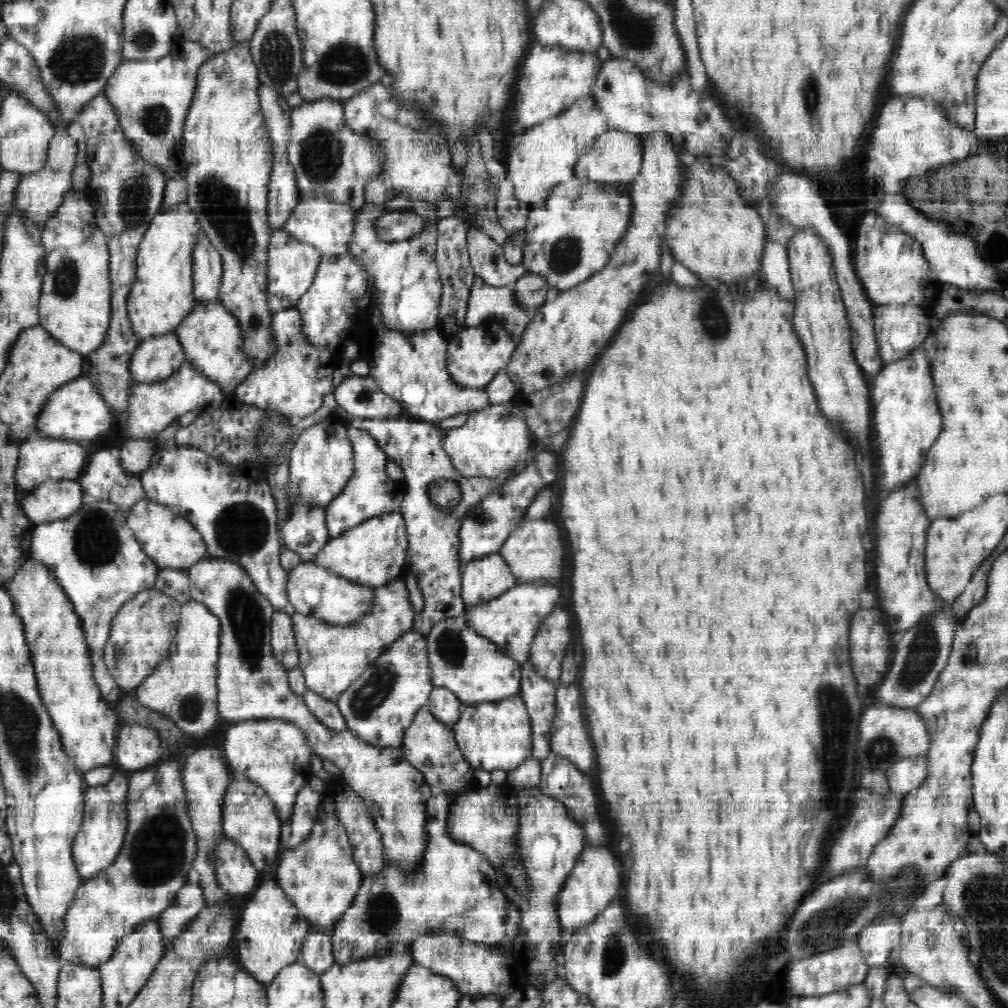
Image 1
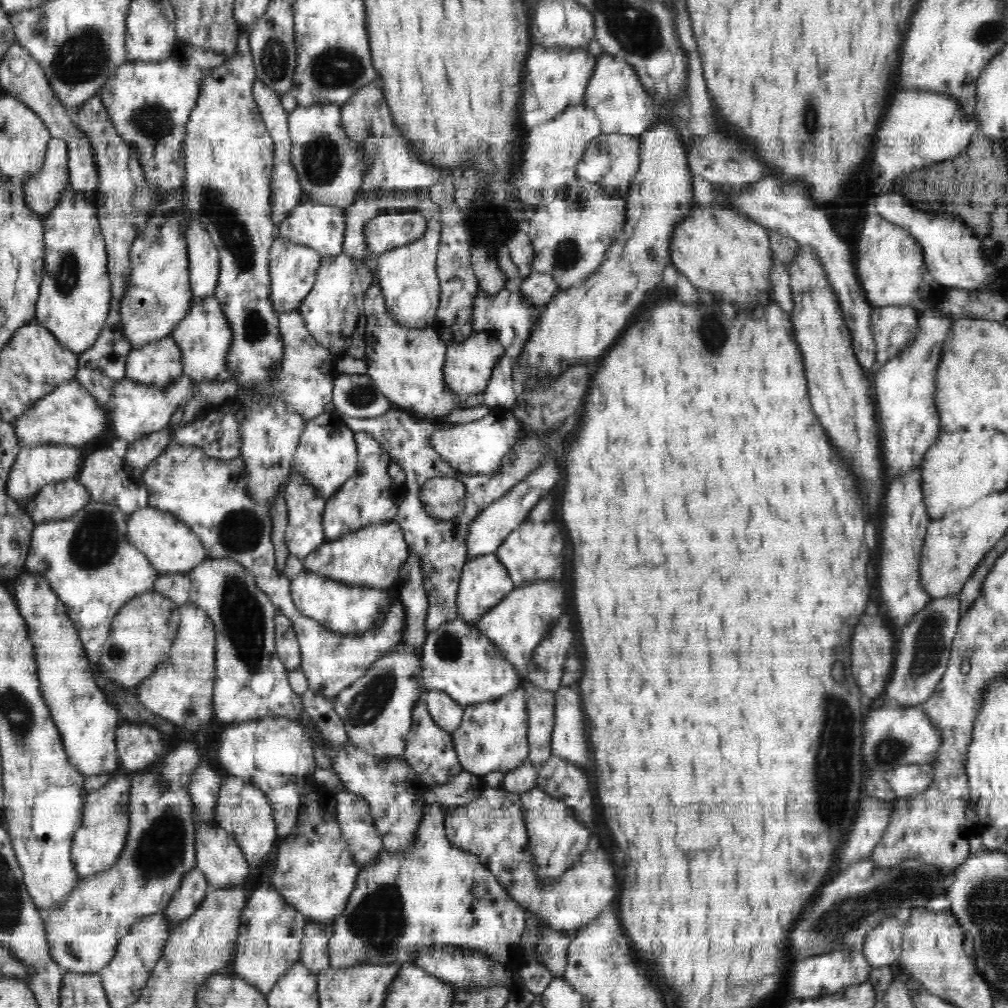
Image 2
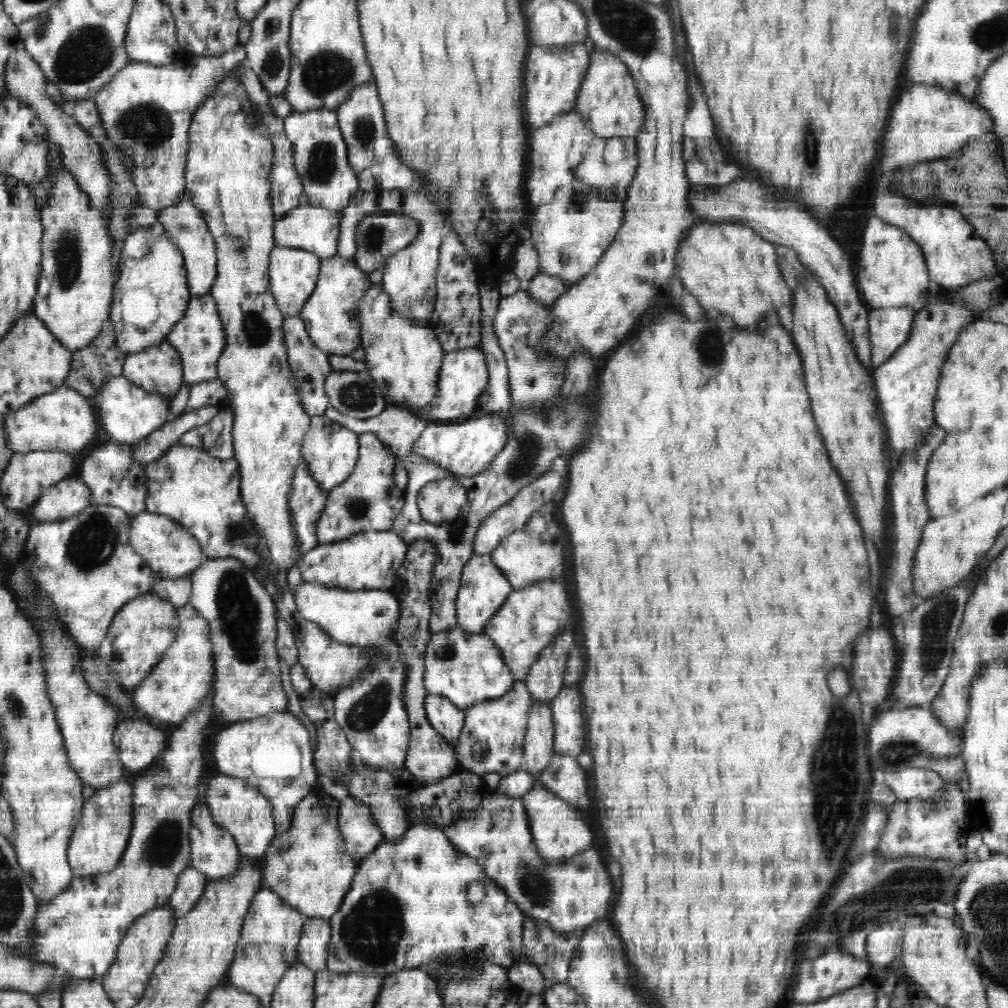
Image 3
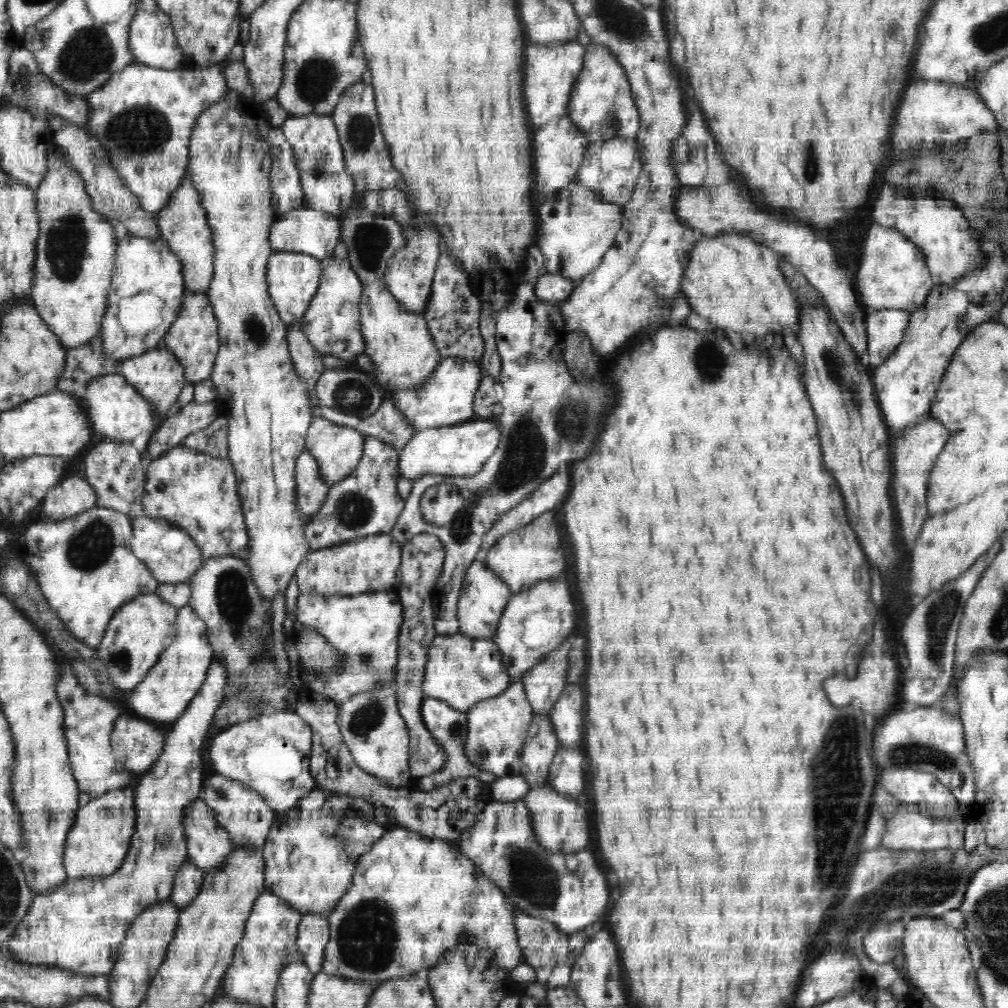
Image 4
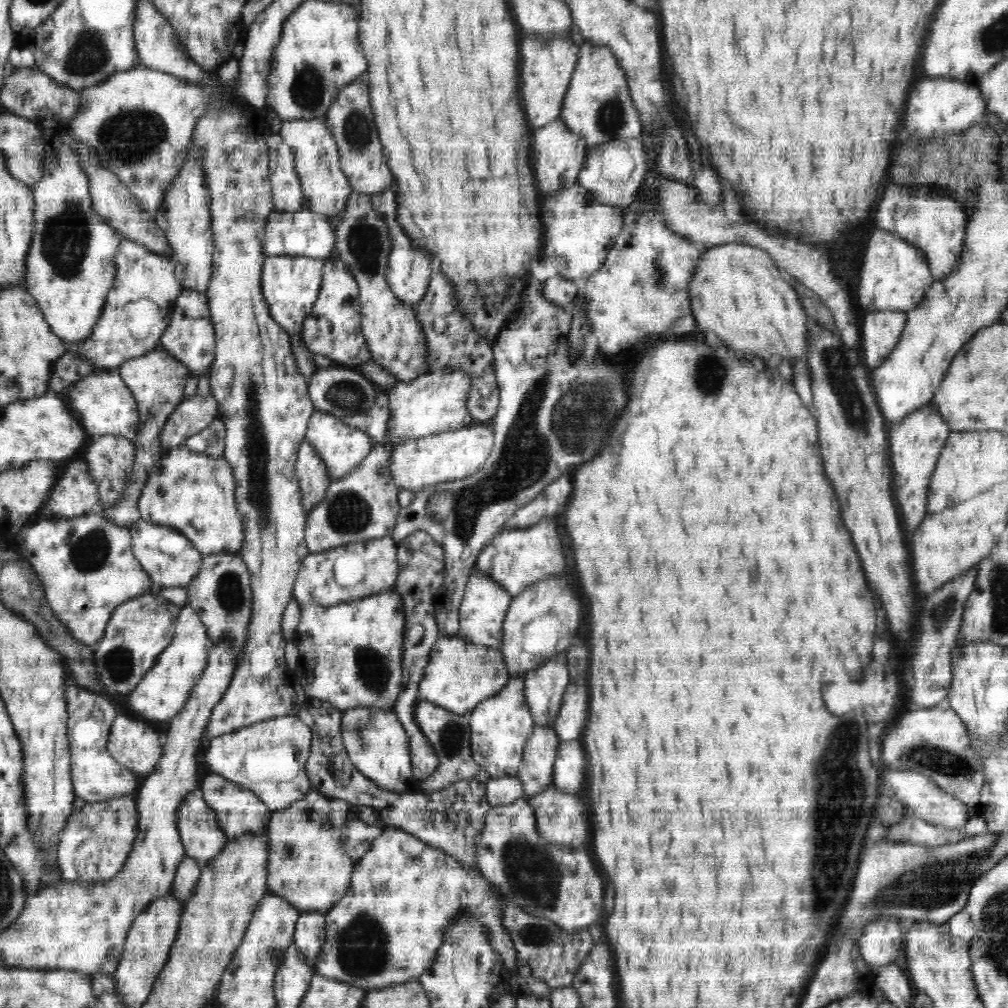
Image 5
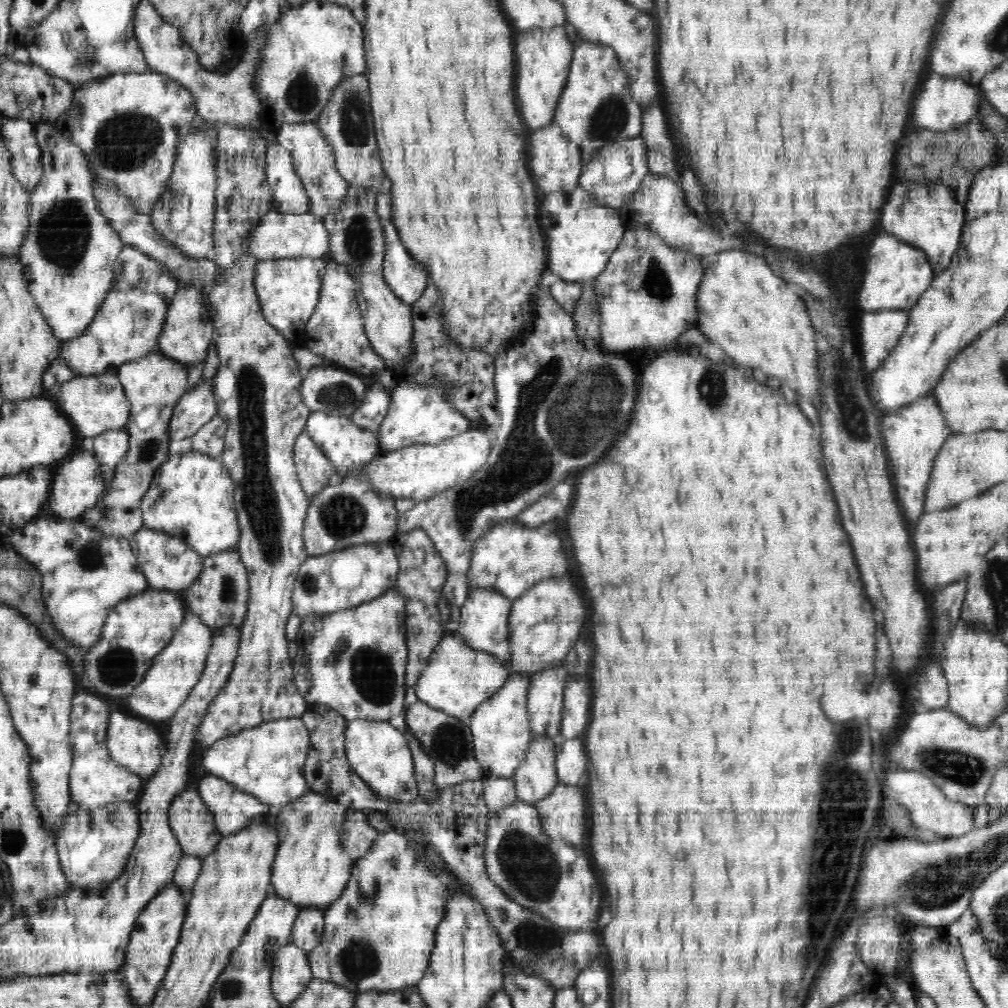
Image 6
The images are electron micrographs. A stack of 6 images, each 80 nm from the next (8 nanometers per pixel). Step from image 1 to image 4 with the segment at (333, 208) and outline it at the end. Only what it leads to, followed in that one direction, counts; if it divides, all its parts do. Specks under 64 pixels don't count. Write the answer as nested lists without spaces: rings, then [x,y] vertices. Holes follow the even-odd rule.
[[[305,204],[289,213],[277,215],[270,227],[270,249],[278,252],[310,254],[320,260],[334,257],[335,249],[341,238],[339,217],[323,210],[314,210]]]

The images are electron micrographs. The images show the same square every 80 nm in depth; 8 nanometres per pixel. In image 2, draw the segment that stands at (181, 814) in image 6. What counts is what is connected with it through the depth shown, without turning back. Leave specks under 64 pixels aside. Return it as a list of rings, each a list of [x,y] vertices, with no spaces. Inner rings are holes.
[[[198,825],[195,827],[195,846],[196,846],[196,868],[205,874],[207,884],[211,888],[229,889],[241,885],[250,884],[250,867],[246,863],[246,858],[240,849],[240,845],[222,827],[216,825]]]

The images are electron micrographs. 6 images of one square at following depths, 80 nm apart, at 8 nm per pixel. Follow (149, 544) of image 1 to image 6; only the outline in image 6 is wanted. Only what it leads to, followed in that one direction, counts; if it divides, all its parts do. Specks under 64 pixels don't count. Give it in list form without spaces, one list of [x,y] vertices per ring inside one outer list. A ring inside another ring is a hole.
[[[142,527],[128,539],[140,570],[150,588],[158,591],[185,591],[202,572],[204,555],[196,552],[182,539],[164,534],[161,530]]]

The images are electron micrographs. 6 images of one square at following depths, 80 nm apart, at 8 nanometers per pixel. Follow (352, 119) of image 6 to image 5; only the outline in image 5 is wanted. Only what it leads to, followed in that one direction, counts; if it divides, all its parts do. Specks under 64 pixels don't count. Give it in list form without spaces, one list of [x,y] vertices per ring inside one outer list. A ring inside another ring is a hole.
[[[365,78],[356,79],[343,86],[324,116],[325,125],[333,134],[339,152],[342,172],[348,177],[353,190],[373,195],[393,187],[391,170],[385,166],[375,118],[371,109],[369,86]]]

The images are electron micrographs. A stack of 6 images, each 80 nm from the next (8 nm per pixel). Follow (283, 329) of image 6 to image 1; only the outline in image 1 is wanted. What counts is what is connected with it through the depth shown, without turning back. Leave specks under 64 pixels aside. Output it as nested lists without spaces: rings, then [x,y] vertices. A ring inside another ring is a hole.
[[[283,229],[274,230],[268,250],[268,305],[270,311],[278,313],[298,305],[300,298],[308,292],[321,264],[322,254],[310,244],[299,242]]]

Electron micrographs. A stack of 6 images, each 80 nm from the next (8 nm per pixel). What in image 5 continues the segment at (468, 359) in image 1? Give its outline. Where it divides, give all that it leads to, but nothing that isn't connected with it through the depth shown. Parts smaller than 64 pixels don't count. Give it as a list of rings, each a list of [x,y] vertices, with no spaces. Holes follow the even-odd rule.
[[[443,368],[442,371],[428,373],[416,380],[397,381],[385,391],[389,396],[390,418],[387,424],[387,442],[384,444],[396,447],[406,440],[458,430],[475,422],[467,409],[470,378],[472,377],[460,370]]]

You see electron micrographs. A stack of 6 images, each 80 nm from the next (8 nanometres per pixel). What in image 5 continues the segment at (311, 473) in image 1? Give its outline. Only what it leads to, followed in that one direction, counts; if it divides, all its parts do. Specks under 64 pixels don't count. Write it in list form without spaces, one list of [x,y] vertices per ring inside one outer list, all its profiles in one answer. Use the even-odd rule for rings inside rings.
[[[315,410],[310,417],[305,439],[310,442],[324,461],[330,480],[341,479],[362,464],[362,460],[370,454],[374,443],[366,431],[346,424],[343,418],[339,419],[331,413],[318,410]]]

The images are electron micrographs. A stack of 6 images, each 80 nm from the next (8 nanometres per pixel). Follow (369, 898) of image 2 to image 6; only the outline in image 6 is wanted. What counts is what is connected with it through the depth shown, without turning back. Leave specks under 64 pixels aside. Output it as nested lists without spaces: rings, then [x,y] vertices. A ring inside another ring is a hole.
[[[397,827],[379,834],[370,851],[355,860],[344,892],[323,909],[323,937],[319,945],[308,953],[313,978],[344,986],[354,994],[405,990],[408,986],[417,986],[427,971],[436,931],[452,891],[462,891],[473,898],[470,885],[459,880],[442,858],[438,864],[425,860],[420,849],[413,842],[409,843]]]

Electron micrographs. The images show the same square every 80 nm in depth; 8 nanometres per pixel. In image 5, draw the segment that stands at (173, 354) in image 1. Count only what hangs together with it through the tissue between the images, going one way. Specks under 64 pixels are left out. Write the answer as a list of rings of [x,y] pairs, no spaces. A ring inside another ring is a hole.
[[[161,348],[124,362],[116,372],[130,389],[136,401],[140,420],[143,423],[138,429],[133,456],[133,469],[127,480],[123,495],[118,499],[117,503],[109,506],[110,508],[102,509],[98,507],[97,509],[100,511],[100,515],[107,518],[110,524],[120,528],[129,528],[141,518],[138,502],[140,496],[142,496],[142,488],[144,488],[146,482],[148,482],[148,476],[154,470],[154,464],[165,453],[162,450],[162,445],[160,445],[162,428],[164,428],[164,424],[166,424],[171,412],[182,402],[184,398],[184,385],[190,377],[190,373],[186,366],[183,366],[168,351]]]

